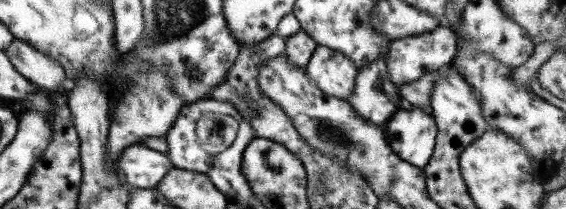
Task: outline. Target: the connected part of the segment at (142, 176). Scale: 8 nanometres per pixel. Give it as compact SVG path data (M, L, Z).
M134 144L120 153L118 168L130 189L148 189L155 188L174 164L168 154L143 144Z

